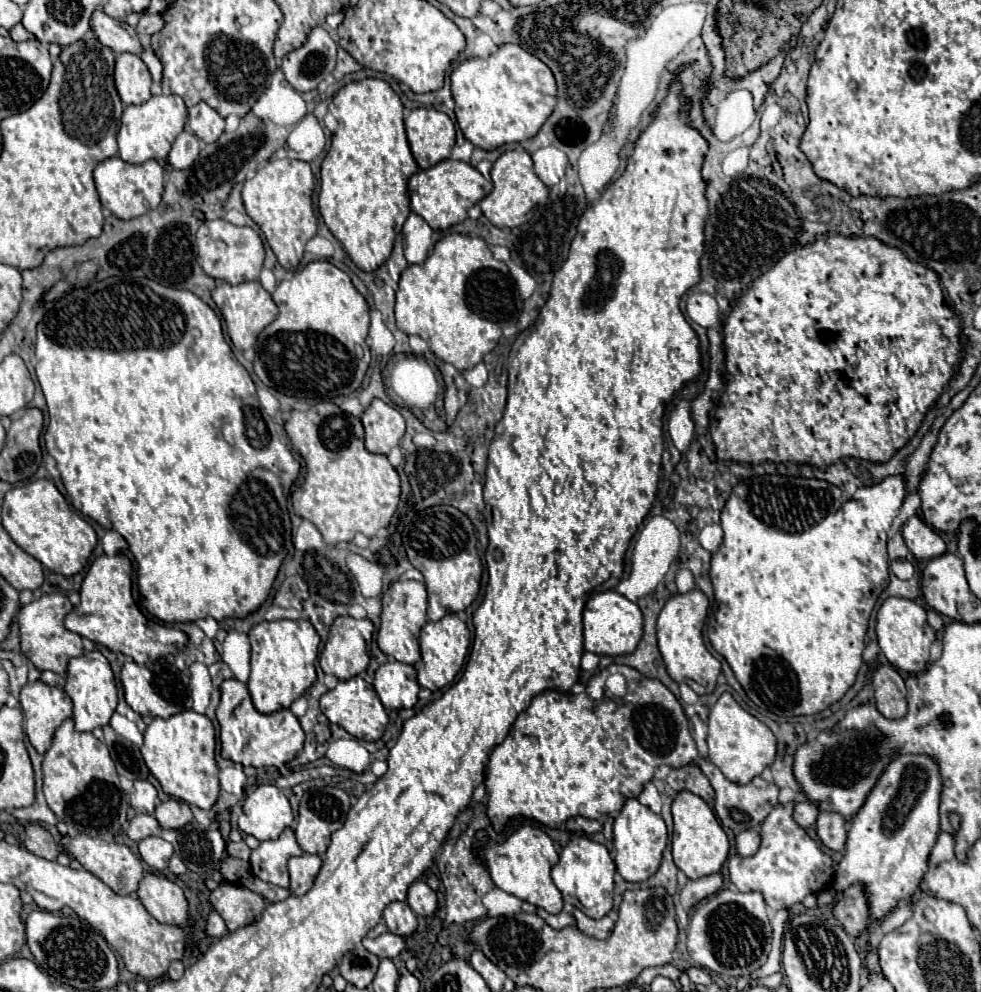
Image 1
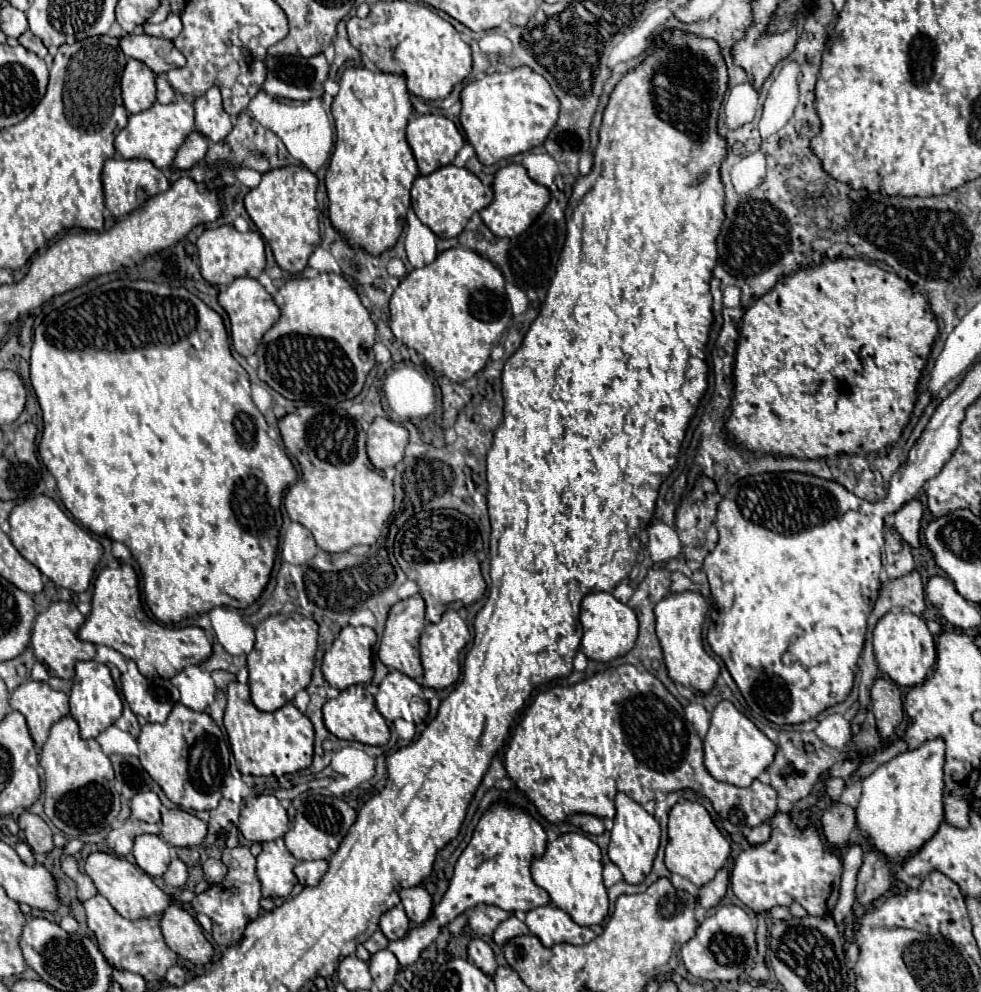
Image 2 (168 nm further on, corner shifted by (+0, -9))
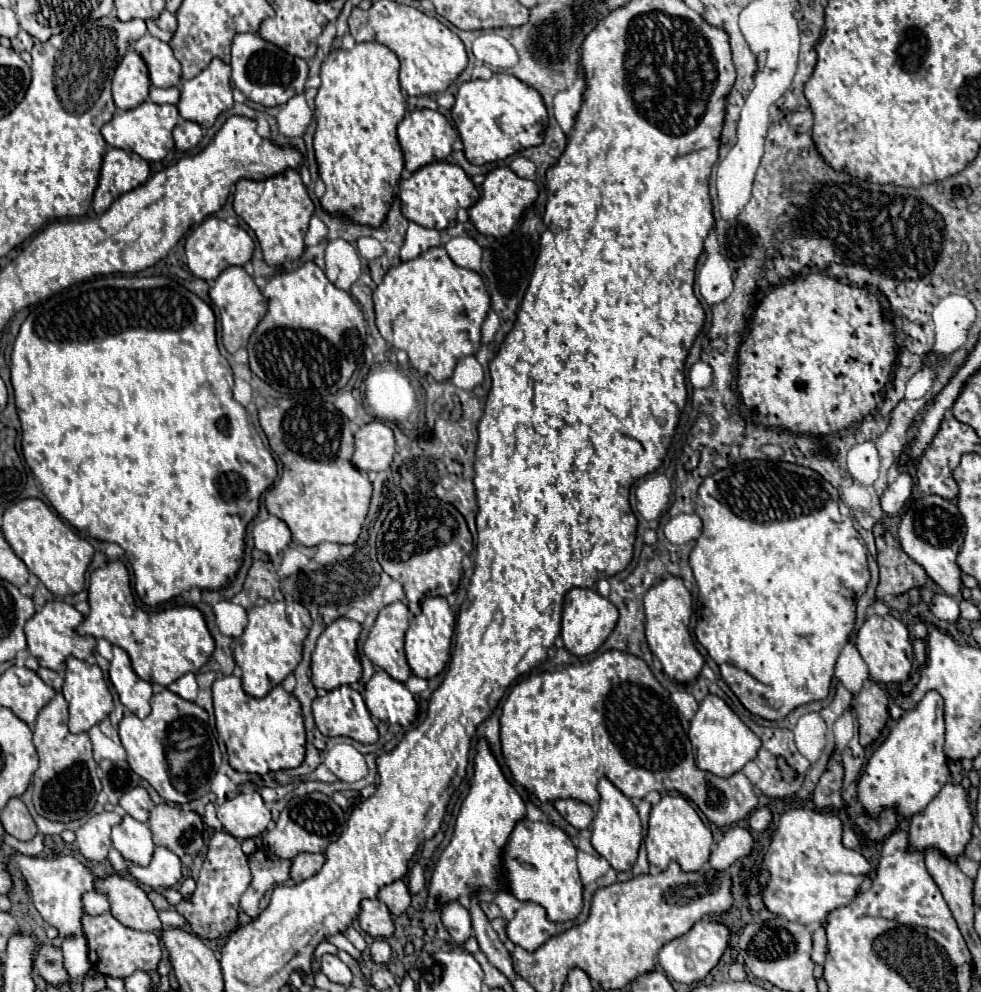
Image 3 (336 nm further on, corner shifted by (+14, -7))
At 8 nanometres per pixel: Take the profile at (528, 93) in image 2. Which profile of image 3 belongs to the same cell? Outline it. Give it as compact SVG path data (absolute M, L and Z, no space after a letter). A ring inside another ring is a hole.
M495 73L487 81L471 79L461 83L451 117L463 141L465 157L473 165L507 159L521 149L541 145L547 125L547 109L541 93L509 73Z

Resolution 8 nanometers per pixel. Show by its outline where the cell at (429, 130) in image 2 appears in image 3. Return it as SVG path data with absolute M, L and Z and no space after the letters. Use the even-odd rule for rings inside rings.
M419 109L419 111L411 111L403 117L403 121L397 127L397 137L403 149L403 157L405 157L405 169L407 171L417 171L433 161L445 161L451 157L451 143L457 137L455 127L439 113L439 111L431 111L431 109Z

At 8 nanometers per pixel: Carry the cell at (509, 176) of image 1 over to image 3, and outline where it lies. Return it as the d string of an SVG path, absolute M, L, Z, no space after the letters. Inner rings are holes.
M497 167L485 175L485 181L481 185L481 199L467 211L479 233L493 235L493 237L505 237L515 229L515 225L523 217L523 211L535 199L537 199L537 185L533 181L517 177L509 167Z

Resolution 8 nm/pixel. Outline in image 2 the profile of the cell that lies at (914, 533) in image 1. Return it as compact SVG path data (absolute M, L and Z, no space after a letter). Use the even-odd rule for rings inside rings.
M911 499L907 501L897 513L895 513L895 529L899 531L899 535L911 545L917 547L919 545L919 527L921 527L921 501L919 499Z

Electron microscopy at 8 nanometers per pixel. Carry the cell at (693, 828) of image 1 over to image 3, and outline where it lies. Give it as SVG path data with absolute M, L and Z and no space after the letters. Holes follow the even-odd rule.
M665 795L657 805L653 805L651 817L649 817L649 831L645 839L647 859L651 865L665 871L671 861L677 861L685 873L693 873L707 863L711 845L713 845L711 831L703 825L701 817L685 797Z

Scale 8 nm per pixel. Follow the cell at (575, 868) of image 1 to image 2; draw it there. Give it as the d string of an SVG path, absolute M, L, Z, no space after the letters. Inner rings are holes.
M581 833L559 835L555 841L547 843L543 857L533 859L531 863L533 881L549 893L553 905L567 911L567 915L571 915L571 919L581 927L601 925L603 919L607 917L609 899L607 899L607 889L603 885L601 871L603 865L601 865L599 847Z

